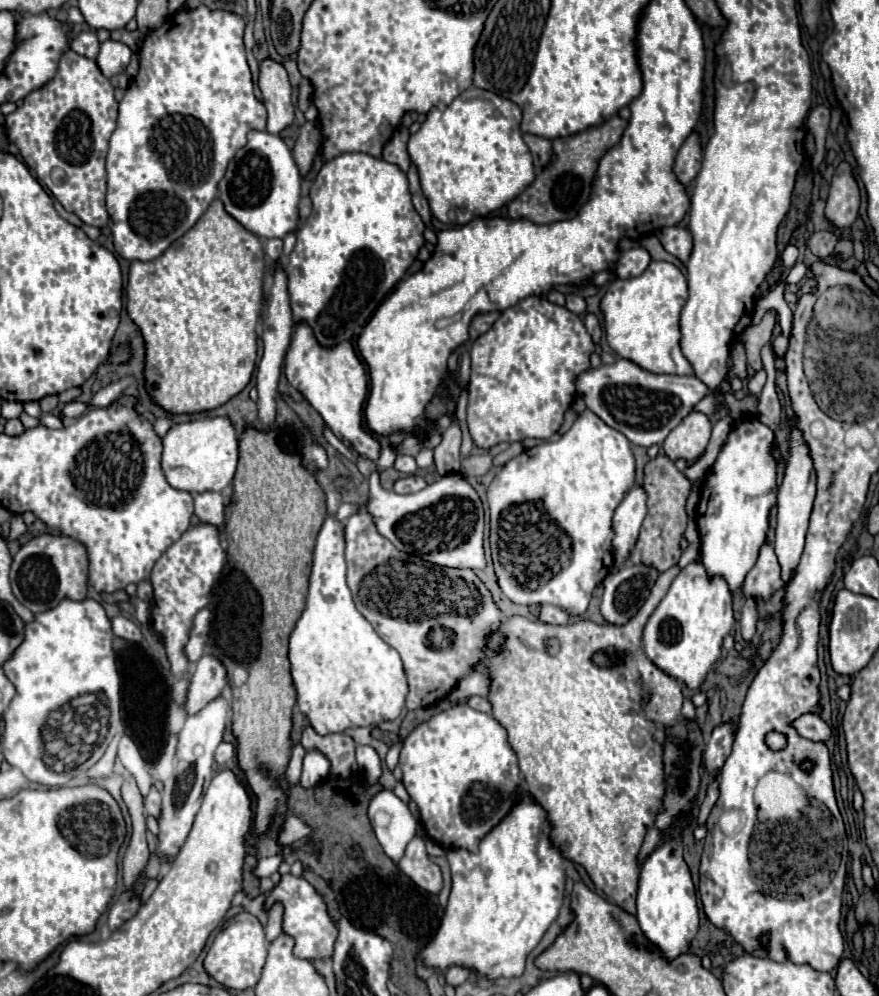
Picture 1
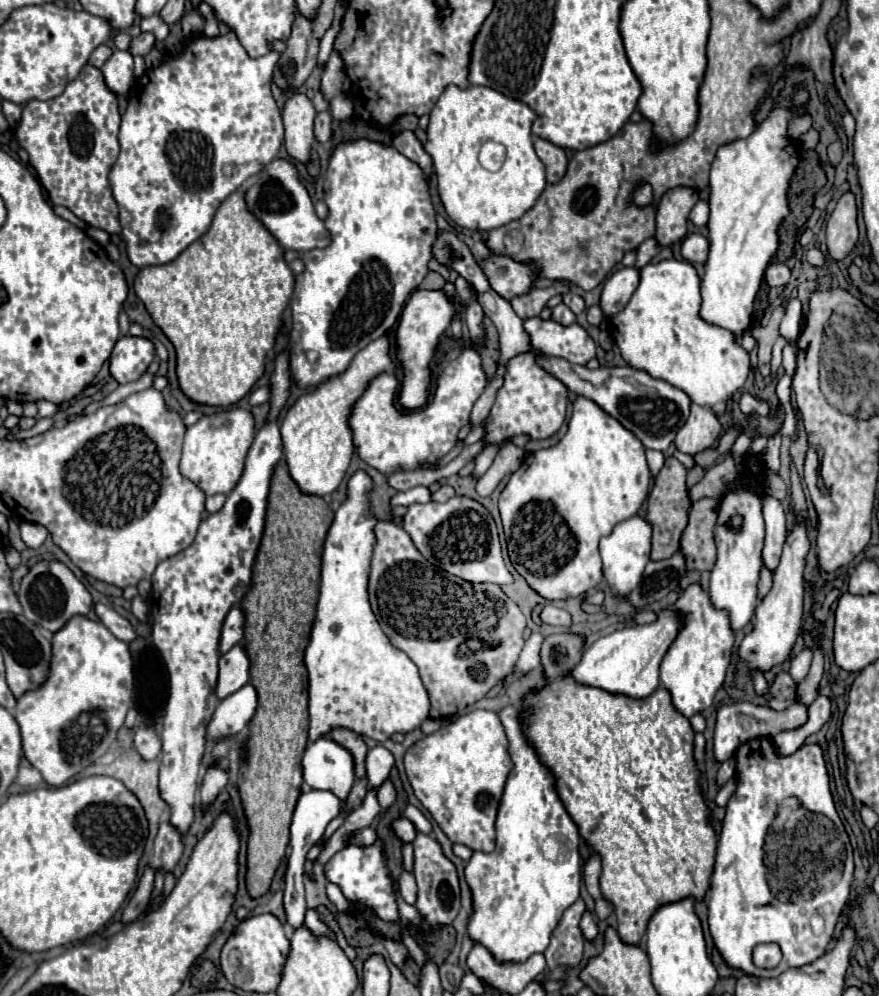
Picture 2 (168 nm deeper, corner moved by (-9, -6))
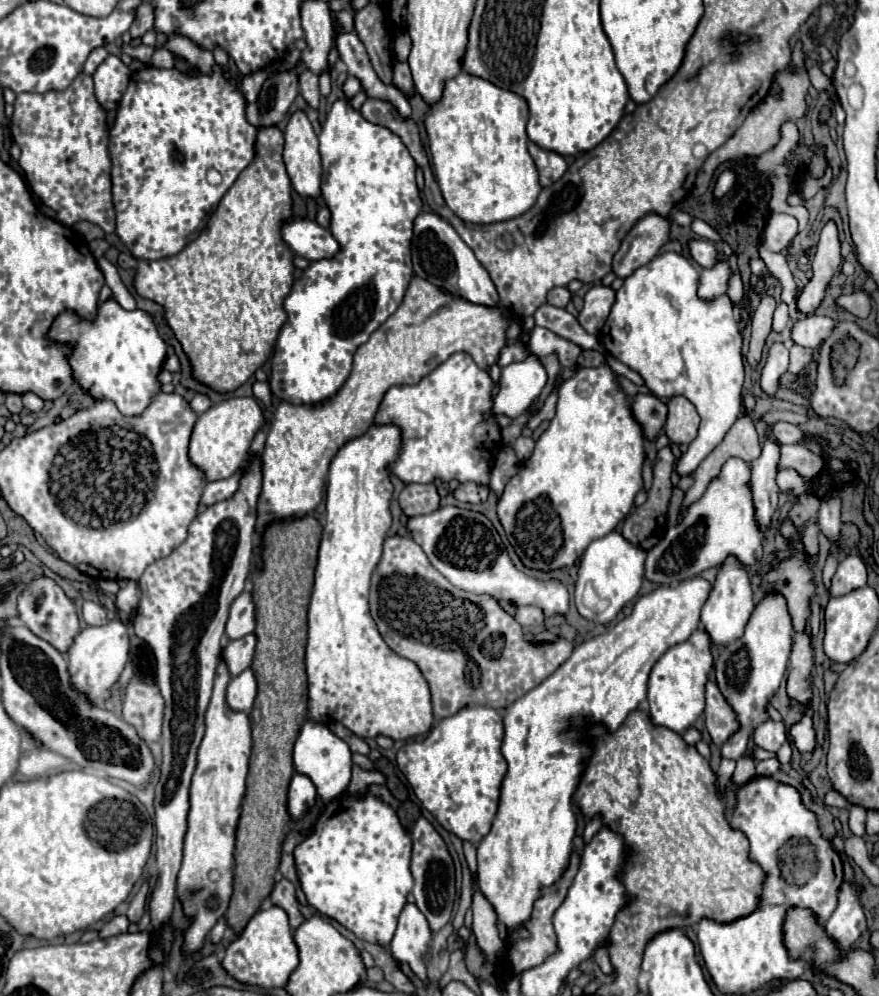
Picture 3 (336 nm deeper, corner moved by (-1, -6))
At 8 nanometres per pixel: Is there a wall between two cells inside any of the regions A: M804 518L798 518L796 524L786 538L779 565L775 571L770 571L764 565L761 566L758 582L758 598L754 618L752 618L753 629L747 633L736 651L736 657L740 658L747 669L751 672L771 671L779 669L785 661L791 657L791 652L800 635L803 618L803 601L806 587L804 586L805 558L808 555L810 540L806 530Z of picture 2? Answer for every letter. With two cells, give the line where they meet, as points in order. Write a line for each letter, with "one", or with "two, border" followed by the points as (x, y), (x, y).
A: two, border (772, 571), (771, 586), (759, 599)

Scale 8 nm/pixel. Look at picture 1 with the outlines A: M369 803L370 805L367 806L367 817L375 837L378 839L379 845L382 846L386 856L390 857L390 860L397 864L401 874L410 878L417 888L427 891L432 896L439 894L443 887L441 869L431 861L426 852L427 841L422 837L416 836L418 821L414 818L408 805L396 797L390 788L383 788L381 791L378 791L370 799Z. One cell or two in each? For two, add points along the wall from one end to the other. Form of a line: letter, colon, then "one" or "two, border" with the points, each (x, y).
A: two, border (415, 836), (407, 843), (397, 863)

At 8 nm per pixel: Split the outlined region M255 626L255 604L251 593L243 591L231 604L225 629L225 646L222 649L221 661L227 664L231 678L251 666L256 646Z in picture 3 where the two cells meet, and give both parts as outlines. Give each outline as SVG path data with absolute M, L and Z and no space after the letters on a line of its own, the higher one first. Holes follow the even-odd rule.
M243 591L243 594L231 604L225 629L225 641L241 639L245 635L254 633L255 626L255 604L251 593Z
M255 634L245 635L241 639L225 641L222 649L222 662L227 664L229 675L237 677L250 668L256 646Z

